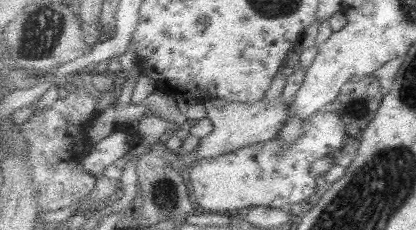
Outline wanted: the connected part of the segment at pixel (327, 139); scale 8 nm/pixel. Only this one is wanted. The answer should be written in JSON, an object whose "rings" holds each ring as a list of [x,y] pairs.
{"rings":[[[315,113],[311,118],[304,119],[304,134],[294,143],[273,138],[269,141],[255,143],[249,147],[242,147],[231,153],[224,153],[219,157],[201,159],[194,167],[189,167],[188,181],[191,192],[195,197],[195,203],[204,211],[215,213],[234,214],[237,209],[245,207],[267,206],[271,208],[286,209],[292,203],[300,203],[305,206],[305,199],[309,195],[317,193],[316,175],[311,175],[311,165],[317,159],[323,159],[328,154],[338,155],[343,149],[345,139],[345,123],[335,113]]]}

